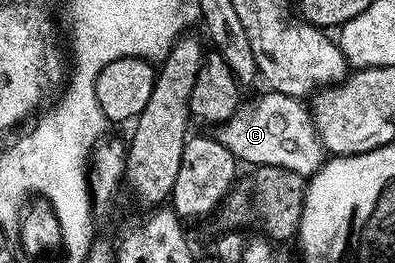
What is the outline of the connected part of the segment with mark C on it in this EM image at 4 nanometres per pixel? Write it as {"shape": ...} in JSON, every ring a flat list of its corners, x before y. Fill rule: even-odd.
{"shape":[[263,92,255,106,240,109,226,124,218,127,217,137,240,163,252,162,255,168,289,168,304,176,316,174,325,161,323,139,315,130,315,120,300,99]]}

